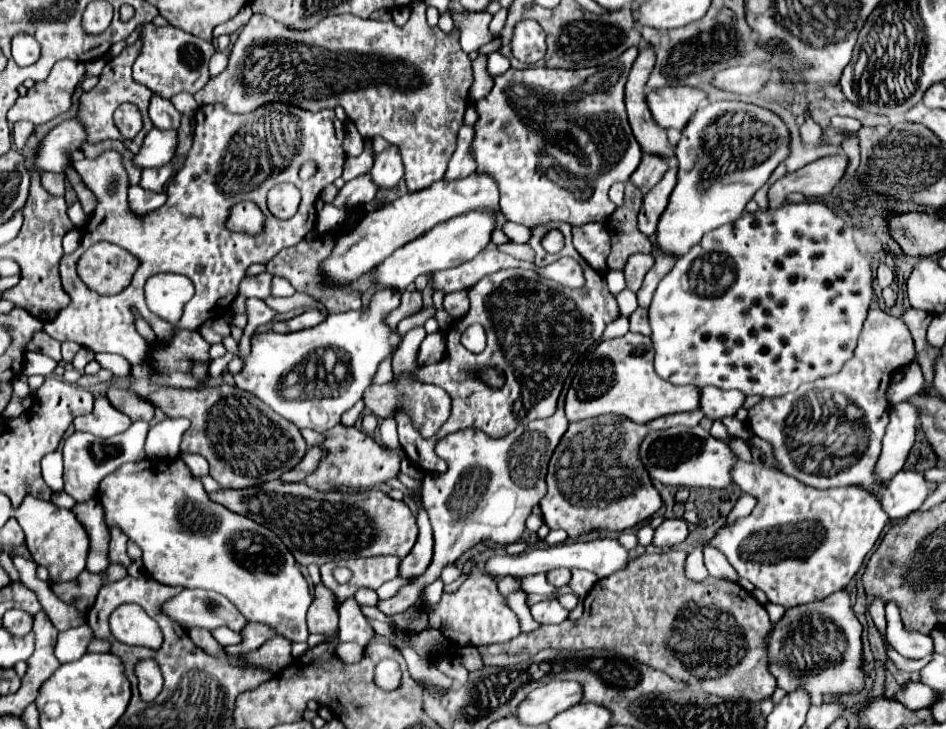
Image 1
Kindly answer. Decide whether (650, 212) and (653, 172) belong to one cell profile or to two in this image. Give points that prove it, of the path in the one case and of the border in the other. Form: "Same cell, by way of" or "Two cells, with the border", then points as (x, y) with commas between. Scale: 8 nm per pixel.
Two cells, with the border (644, 195), (663, 179), (665, 172), (669, 169), (669, 162)

